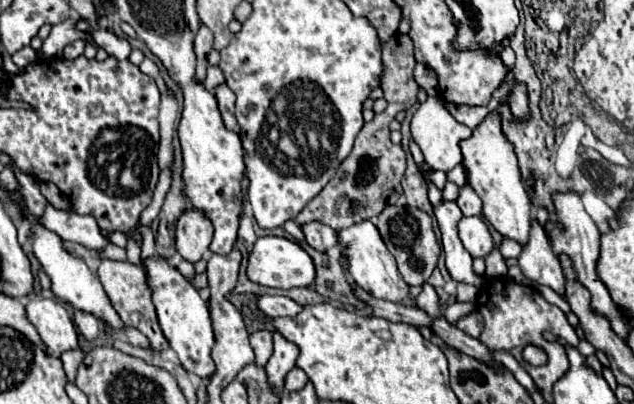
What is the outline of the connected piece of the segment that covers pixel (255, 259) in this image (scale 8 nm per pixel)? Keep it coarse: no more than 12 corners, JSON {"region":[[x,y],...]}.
{"region":[[259,237],[247,279],[293,289],[313,283],[311,257],[285,237]]}

